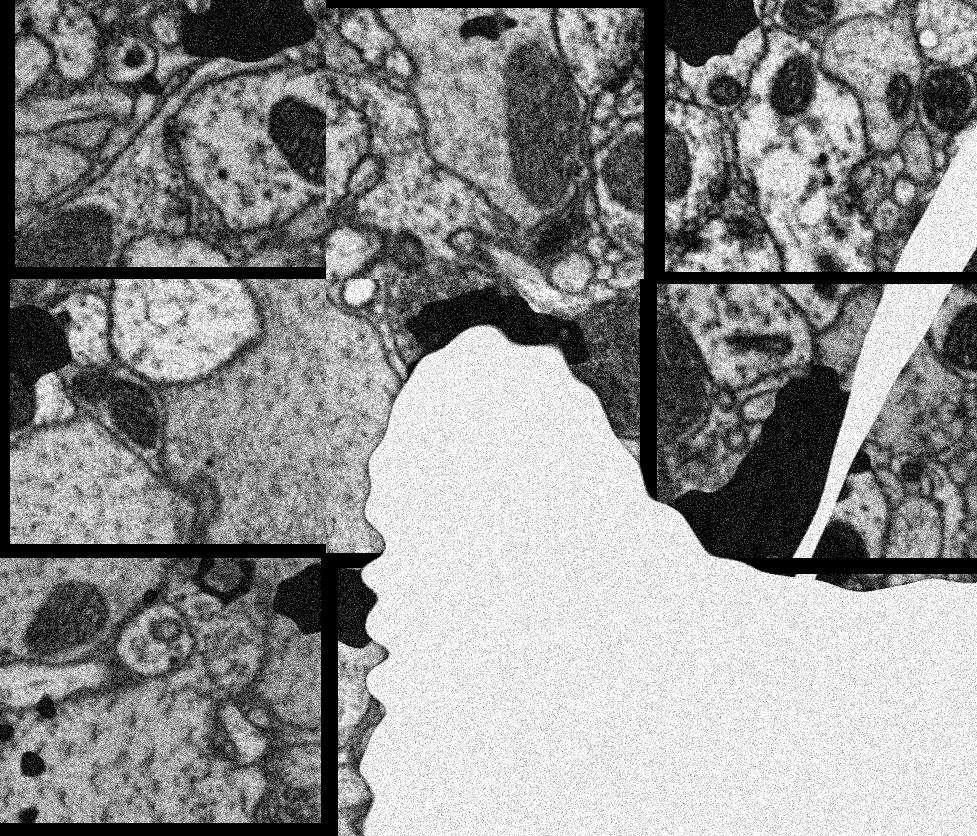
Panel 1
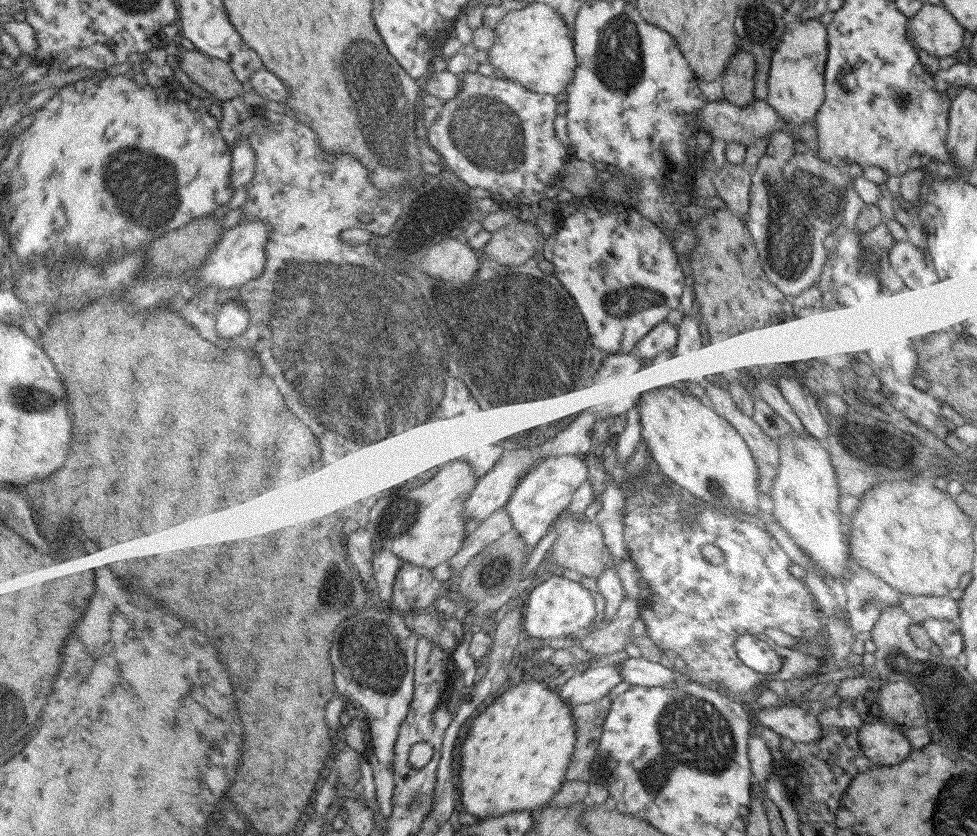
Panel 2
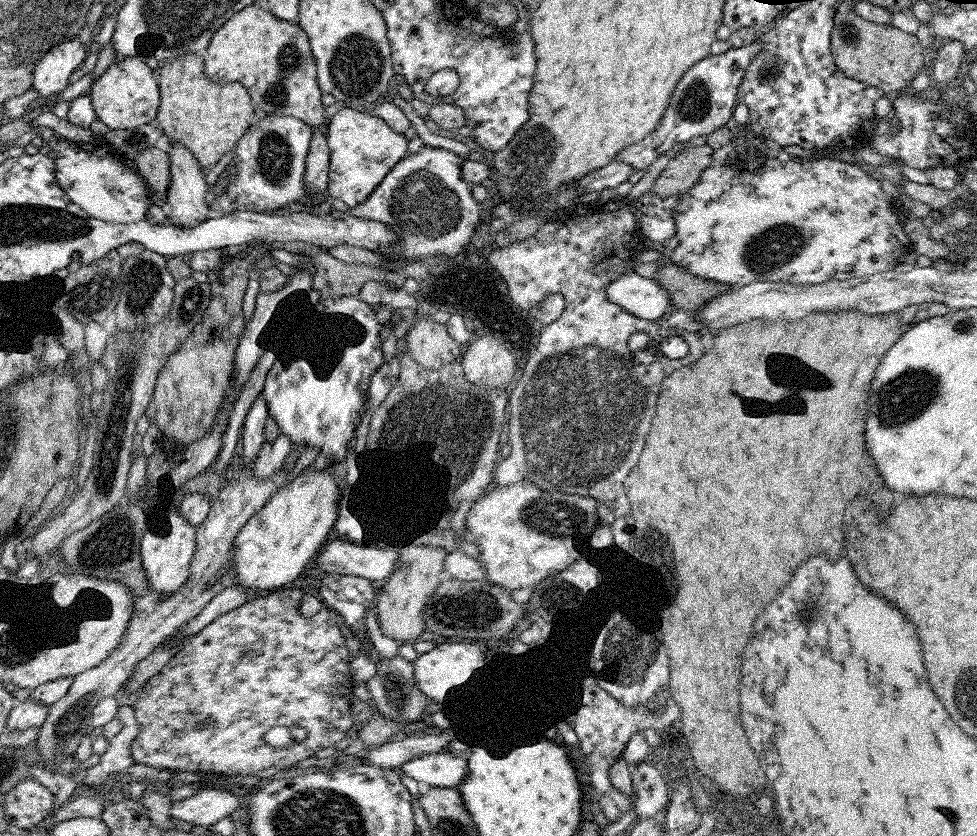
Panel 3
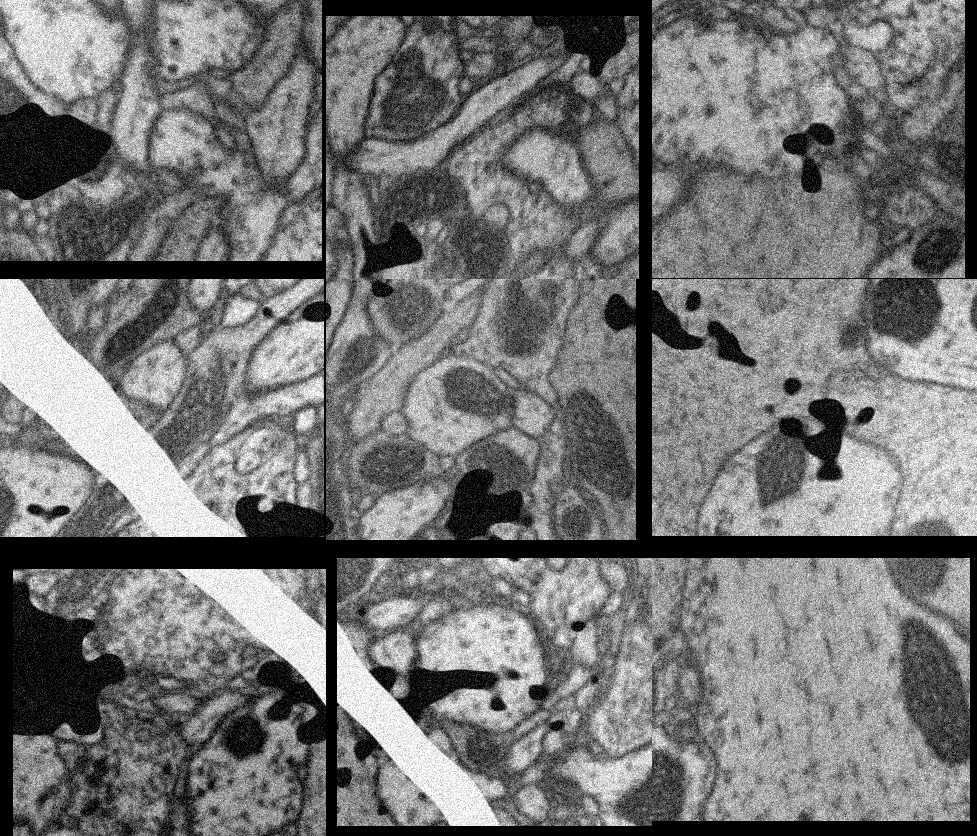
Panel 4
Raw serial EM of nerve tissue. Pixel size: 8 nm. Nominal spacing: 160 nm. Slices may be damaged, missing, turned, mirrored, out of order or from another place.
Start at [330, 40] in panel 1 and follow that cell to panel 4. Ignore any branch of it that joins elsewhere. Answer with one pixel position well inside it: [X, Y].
[618, 60]

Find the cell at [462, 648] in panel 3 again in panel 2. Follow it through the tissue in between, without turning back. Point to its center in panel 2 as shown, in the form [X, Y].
[551, 608]

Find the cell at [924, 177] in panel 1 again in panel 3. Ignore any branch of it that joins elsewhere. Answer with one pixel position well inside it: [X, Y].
[153, 162]

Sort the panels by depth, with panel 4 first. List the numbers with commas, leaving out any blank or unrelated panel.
4, 3, 2, 1

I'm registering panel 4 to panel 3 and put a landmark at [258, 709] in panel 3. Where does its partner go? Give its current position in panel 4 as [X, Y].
[196, 623]

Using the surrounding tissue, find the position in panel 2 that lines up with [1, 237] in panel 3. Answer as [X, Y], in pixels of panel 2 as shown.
[907, 113]

